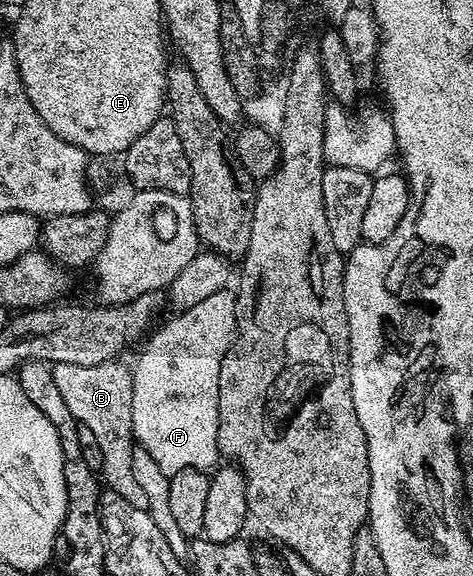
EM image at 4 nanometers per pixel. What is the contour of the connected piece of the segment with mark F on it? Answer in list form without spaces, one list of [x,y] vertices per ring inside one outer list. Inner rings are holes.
[[[223,289],[215,292],[212,296],[192,306],[192,308],[176,313],[172,321],[167,321],[161,328],[160,326],[148,337],[148,340],[136,366],[132,367],[132,398],[131,398],[131,420],[133,435],[138,445],[149,452],[155,460],[157,466],[161,468],[167,476],[181,472],[184,468],[195,468],[196,470],[208,471],[212,469],[219,460],[220,450],[218,448],[218,416],[219,416],[219,370],[222,367],[223,356],[230,350],[234,336],[237,331],[237,317],[235,308],[237,307],[236,293],[230,289]]]

